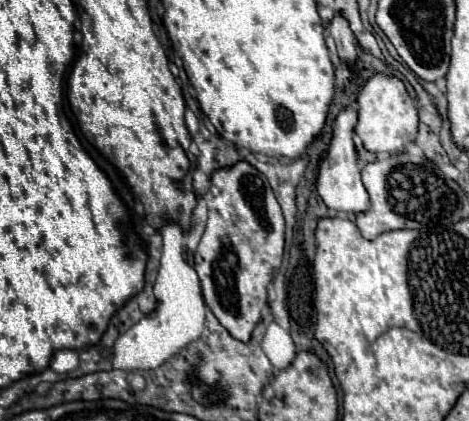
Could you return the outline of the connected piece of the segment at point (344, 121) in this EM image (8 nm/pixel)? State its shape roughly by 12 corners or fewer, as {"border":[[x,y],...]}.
{"border":[[356,107],[334,123],[316,191],[326,207],[366,213],[354,149]]}

